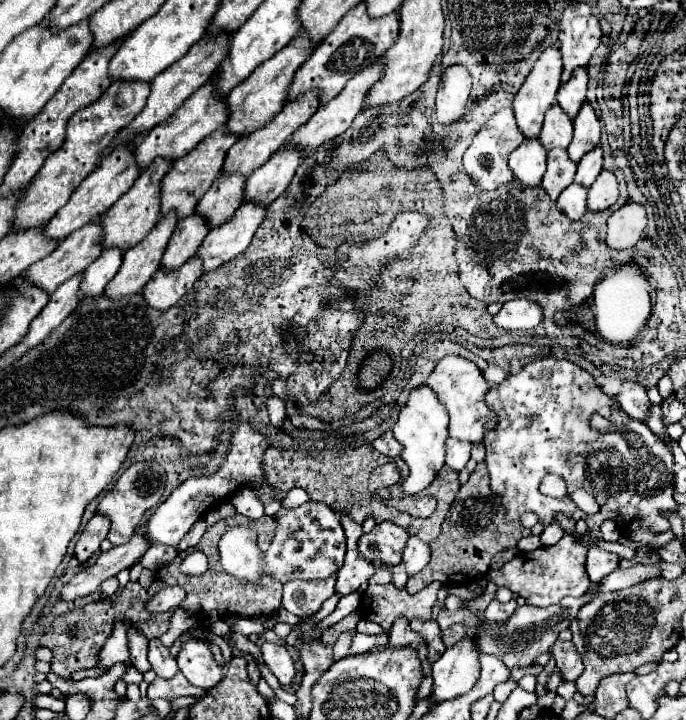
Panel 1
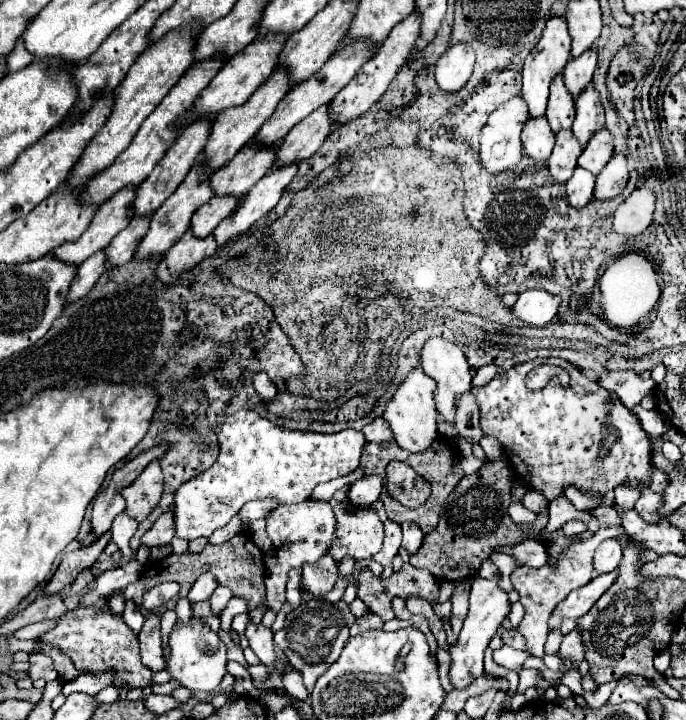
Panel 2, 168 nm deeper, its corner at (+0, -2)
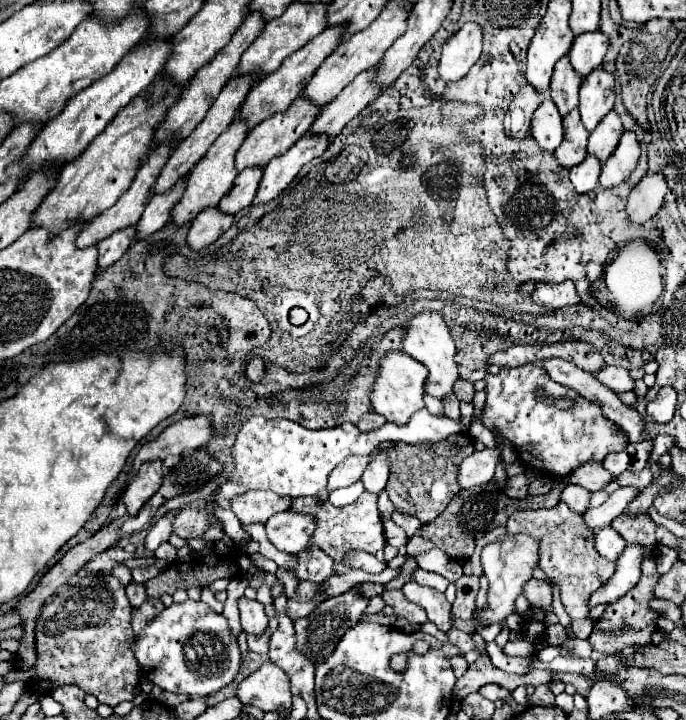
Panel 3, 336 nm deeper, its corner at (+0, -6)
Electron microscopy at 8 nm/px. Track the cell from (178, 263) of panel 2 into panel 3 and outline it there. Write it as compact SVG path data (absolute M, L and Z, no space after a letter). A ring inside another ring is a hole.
M208 207L198 213L198 217L192 221L190 233L188 233L188 245L196 251L208 247L212 241L216 241L234 221L234 215L220 213L218 207Z

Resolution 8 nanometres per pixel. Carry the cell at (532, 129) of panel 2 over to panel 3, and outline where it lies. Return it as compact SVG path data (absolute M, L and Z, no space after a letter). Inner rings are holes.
M544 97L544 101L540 103L532 117L532 137L546 151L554 151L562 143L564 137L562 117L550 97Z

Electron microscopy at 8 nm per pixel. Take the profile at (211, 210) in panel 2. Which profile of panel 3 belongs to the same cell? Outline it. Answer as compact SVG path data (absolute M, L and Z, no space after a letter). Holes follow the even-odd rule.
M244 169L238 173L230 193L226 193L220 201L220 211L222 213L238 213L240 209L248 207L252 203L252 197L256 195L256 185L260 185L264 169Z

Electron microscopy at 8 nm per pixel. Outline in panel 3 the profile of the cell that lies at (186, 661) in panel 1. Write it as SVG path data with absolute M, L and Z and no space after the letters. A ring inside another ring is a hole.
M192 599L164 607L164 611L148 621L142 633L134 637L132 651L150 683L170 693L188 695L190 699L220 691L236 679L242 665L238 639L232 635L228 621L206 603Z

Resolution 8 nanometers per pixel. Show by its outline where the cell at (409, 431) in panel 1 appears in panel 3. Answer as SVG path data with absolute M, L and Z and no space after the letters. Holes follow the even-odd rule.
M388 351L384 357L380 357L376 379L372 383L372 391L370 391L372 411L384 415L388 421L404 425L412 417L412 413L424 407L422 395L424 395L426 377L428 377L428 369L420 361L412 359L406 353Z

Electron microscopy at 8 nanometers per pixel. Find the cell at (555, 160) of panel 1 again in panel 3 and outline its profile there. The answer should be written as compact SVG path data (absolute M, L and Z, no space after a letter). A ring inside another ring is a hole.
M574 109L572 113L568 113L564 117L564 141L554 151L560 165L570 169L584 161L584 157L588 155L588 151L586 151L588 135L590 133L584 129L578 109Z

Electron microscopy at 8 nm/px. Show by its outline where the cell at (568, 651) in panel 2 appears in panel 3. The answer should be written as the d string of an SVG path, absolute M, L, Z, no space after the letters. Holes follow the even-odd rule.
M558 503L552 509L536 509L536 511L514 511L506 525L508 533L530 533L532 537L540 539L540 569L560 587L562 603L572 619L572 633L576 639L586 639L592 629L594 621L590 619L588 597L604 585L616 571L612 561L604 561L600 553L594 549L594 531L584 525L582 513L570 511L566 503Z

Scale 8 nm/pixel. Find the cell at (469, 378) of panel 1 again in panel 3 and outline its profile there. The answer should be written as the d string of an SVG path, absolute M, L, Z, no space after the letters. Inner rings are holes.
M420 311L418 315L410 317L402 329L404 329L404 337L402 337L404 353L408 353L410 357L414 357L416 361L428 367L428 381L424 381L424 391L432 397L444 399L452 391L454 383L458 381L458 369L454 363L456 347L444 317L436 311Z

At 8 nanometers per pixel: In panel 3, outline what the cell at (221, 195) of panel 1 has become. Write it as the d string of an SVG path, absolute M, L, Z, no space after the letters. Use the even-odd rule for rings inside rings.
M304 95L296 97L292 101L292 105L284 111L284 113L276 113L272 117L268 117L266 121L258 123L250 135L246 137L246 141L242 143L238 155L236 155L236 169L244 171L246 167L256 167L256 165L268 165L270 159L282 155L286 149L290 149L302 135L308 133L308 129L312 127L312 123L316 121L316 117L320 115L322 107L318 107L316 103L312 103L310 99L306 99Z

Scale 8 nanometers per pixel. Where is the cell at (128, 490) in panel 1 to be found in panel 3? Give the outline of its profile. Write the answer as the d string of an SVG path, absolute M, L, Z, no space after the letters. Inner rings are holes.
M156 459L156 461L144 463L122 495L122 501L126 503L128 513L136 515L140 507L158 491L160 483L162 483L162 461Z

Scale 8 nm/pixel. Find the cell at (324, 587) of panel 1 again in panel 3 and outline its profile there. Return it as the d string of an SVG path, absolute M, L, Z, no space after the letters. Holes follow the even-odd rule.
M310 543L308 549L304 549L304 553L298 555L298 567L294 571L294 577L298 581L322 583L332 575L332 565L334 561L324 551L316 549L316 545Z

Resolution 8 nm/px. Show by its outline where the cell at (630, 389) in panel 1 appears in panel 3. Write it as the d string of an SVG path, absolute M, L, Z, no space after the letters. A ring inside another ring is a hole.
M604 367L602 371L596 373L596 379L614 391L632 391L634 389L634 379L622 367Z

